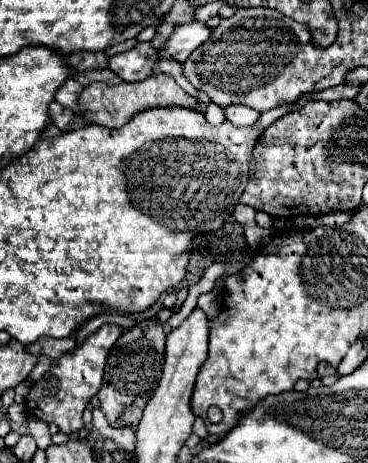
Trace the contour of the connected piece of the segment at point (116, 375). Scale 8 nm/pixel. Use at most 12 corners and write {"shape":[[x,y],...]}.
{"shape":[[154,319],[108,355],[100,409],[136,427],[162,377],[166,331]]}

